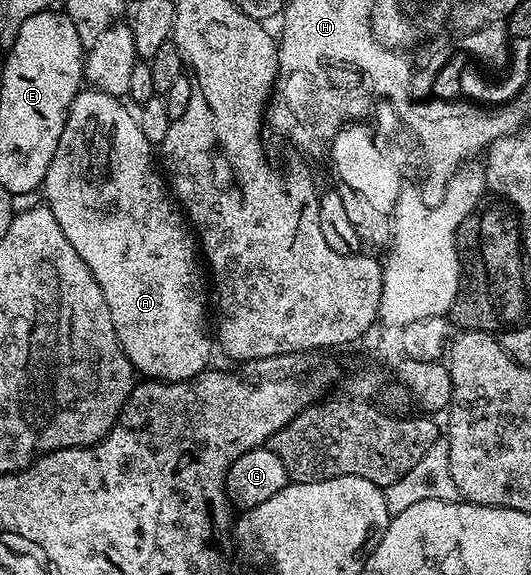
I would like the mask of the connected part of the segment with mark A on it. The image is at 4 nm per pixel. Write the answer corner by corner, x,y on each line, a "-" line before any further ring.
82,89
75,97
68,110
66,125
62,129
62,137
58,137
58,149
54,149
54,161
50,161
50,169
46,173
42,184
44,191
43,202
54,213
54,221
58,221
58,229
66,233
66,241
74,245
74,253
86,261
86,269
94,273
94,281
98,281
98,289
102,289
102,297
106,297
106,309
110,309
110,321
116,330
116,340
122,345
126,357
132,363
141,376
152,381
165,383
183,383
185,379
193,379
201,371
209,366
208,358
214,351
214,339
210,334
210,323
204,320
204,283
206,287
206,275
202,270
202,259
198,254
198,243
190,230
190,224
177,200
170,194
163,178
156,179
158,167
152,164
154,159
153,144
142,137
142,129
137,116
132,115
123,107
121,100
115,95
107,95
101,91

